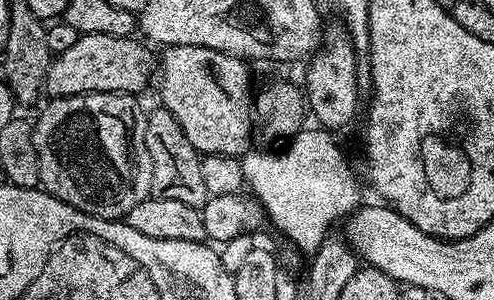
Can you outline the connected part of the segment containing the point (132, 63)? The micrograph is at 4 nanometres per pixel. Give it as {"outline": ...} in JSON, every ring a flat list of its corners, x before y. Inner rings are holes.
{"outline":[[82,34,68,50,57,53,50,61,46,75,45,95,82,96,86,92,124,92,138,94,138,91,156,72,156,56,149,52,141,39,112,34]]}

